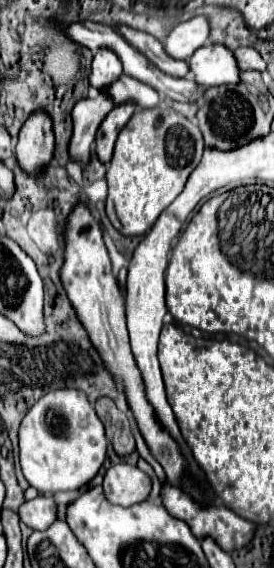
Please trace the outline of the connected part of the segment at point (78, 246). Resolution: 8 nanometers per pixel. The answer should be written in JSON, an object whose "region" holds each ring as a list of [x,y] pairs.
{"region":[[[78,206],[70,214],[68,230],[66,230],[66,254],[64,254],[64,258],[66,260],[64,260],[60,274],[62,274],[64,288],[70,296],[70,302],[74,306],[80,322],[86,326],[90,340],[96,346],[96,350],[100,352],[106,368],[110,368],[110,372],[122,380],[126,402],[128,402],[130,410],[134,412],[134,420],[136,420],[144,440],[148,442],[154,458],[164,466],[168,482],[174,486],[180,486],[180,478],[184,474],[186,462],[180,454],[178,444],[158,426],[158,422],[154,418],[154,408],[150,408],[148,400],[144,398],[142,378],[138,374],[138,368],[134,364],[134,356],[132,356],[132,350],[128,344],[126,316],[124,316],[124,294],[120,292],[118,282],[112,274],[110,256],[108,256],[100,226],[94,220],[94,216],[88,212],[88,208]]]}

